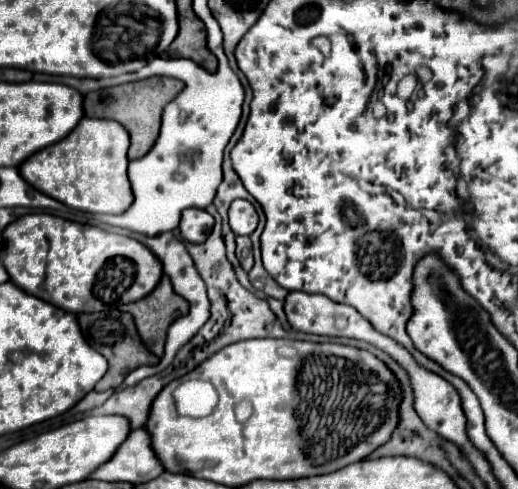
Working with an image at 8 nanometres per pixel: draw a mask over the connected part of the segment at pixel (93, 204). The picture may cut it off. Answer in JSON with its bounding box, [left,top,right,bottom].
[20,118,134,214]

